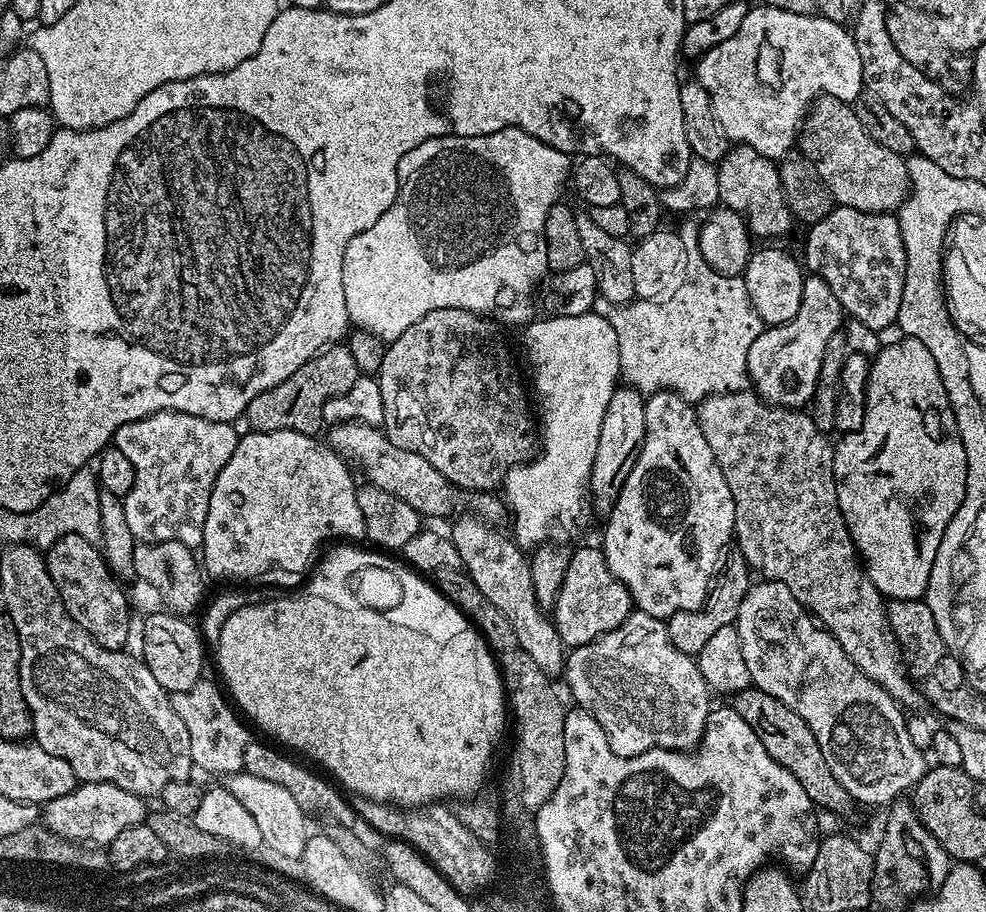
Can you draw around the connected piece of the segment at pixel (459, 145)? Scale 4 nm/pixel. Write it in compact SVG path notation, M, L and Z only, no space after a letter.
M503 128L494 134L485 136L435 136L410 150L402 158L398 166L400 189L396 201L364 232L359 232L346 246L346 254L342 262L342 286L346 294L346 310L348 319L357 329L374 334L385 342L397 340L418 318L425 316L430 310L439 308L471 308L481 314L489 310L488 303L493 300L498 307L504 308L511 302L512 296L520 296L528 292L536 284L536 279L543 272L549 271L546 258L546 214L561 199L560 191L570 180L570 156L567 152L554 150L550 145L542 143L538 138L526 134L520 128Z

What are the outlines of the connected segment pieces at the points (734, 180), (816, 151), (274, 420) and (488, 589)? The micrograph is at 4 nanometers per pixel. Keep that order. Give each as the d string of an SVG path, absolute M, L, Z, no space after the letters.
M732 144L728 153L715 165L718 174L719 203L743 216L749 233L757 236L784 236L794 225L792 211L786 206L786 198L780 181L780 169L767 160L754 146Z
M819 96L800 125L798 151L814 166L818 178L830 190L839 207L859 212L895 213L908 199L907 159L874 142L858 122L855 107L847 100Z
M347 343L330 344L323 352L310 358L306 366L298 366L290 378L278 382L278 386L256 393L256 397L248 403L243 419L248 420L247 427L253 432L294 430L307 436L319 433L324 424L322 406L326 406L330 398L346 394L360 375L360 367L354 362L354 354L350 354Z
M467 514L450 531L450 538L460 555L461 565L466 569L473 582L506 614L508 628L516 635L519 647L534 663L538 670L549 678L556 678L564 671L566 659L566 645L558 634L555 623L550 619L549 613L540 607L538 598L534 598L534 580L530 578L529 557L525 549L516 543L515 539L495 532L491 523L485 522L475 514Z

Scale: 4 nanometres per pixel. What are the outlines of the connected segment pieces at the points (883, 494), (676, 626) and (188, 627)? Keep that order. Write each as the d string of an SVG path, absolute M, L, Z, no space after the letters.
M904 336L893 344L885 343L876 356L871 357L870 378L866 390L866 418L862 422L860 431L845 432L839 437L834 451L834 474L836 475L836 493L838 506L844 515L848 533L856 544L857 553L868 573L870 582L874 582L880 589L880 595L888 600L918 600L921 599L930 582L930 566L934 566L934 554L942 542L942 534L946 534L946 526L950 526L950 518L958 514L958 506L962 506L962 498L966 494L966 474L968 473L968 458L962 446L962 438L958 434L958 422L954 418L954 410L950 406L950 398L946 394L946 386L942 386L942 374L938 374L938 362L914 338Z
M729 551L719 565L718 575L713 579L712 587L708 589L708 597L705 598L704 604L698 610L679 612L668 617L666 623L670 642L674 642L674 646L678 646L682 654L696 658L706 642L710 642L718 630L735 625L738 606L742 606L742 598L746 598L750 587L748 575L750 569L746 557L741 556L739 551Z
M171 610L150 613L143 617L144 624L144 665L158 678L158 686L162 686L169 694L189 692L202 679L200 672L204 668L204 648L201 633L191 624L191 619Z

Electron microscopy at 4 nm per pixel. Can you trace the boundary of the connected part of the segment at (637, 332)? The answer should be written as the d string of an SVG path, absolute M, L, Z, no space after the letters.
M684 224L681 227L679 226L678 233L682 238L683 245L686 246L686 250L692 255L689 258L688 276L685 281L682 282L682 286L679 286L678 290L674 291L674 294L670 294L669 297L664 299L637 299L635 302L627 303L623 306L604 306L599 309L600 316L606 318L606 322L610 322L610 326L614 326L614 334L618 334L618 358L620 359L621 377L623 377L631 387L637 388L641 394L651 394L667 390L677 392L683 400L689 402L699 402L705 400L707 396L717 396L723 392L745 391L750 384L748 379L747 355L750 354L750 346L754 346L754 338L758 338L758 334L764 331L766 325L750 302L750 294L744 285L743 275L727 276L726 274L716 273L699 254L696 254L699 253L699 227L697 227L696 224Z

